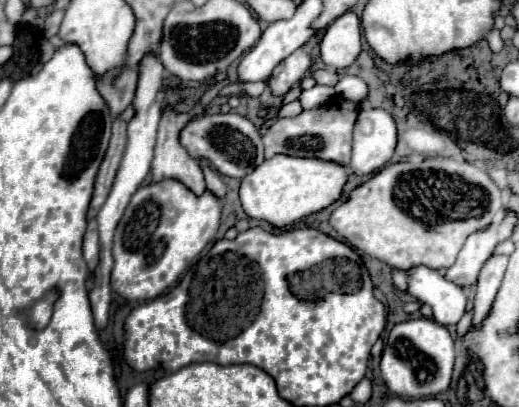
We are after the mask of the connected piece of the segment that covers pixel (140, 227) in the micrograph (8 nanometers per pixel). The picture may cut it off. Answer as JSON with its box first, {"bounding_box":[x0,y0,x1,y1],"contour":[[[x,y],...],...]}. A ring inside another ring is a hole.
{"bounding_box":[111,180,221,300],"contour":[[[163,180],[139,188],[133,194],[113,236],[111,288],[125,300],[153,300],[164,294],[179,280],[187,268],[198,260],[201,250],[215,236],[219,228],[219,220],[221,220],[221,204],[209,190],[203,196],[195,196],[177,180]]]}

